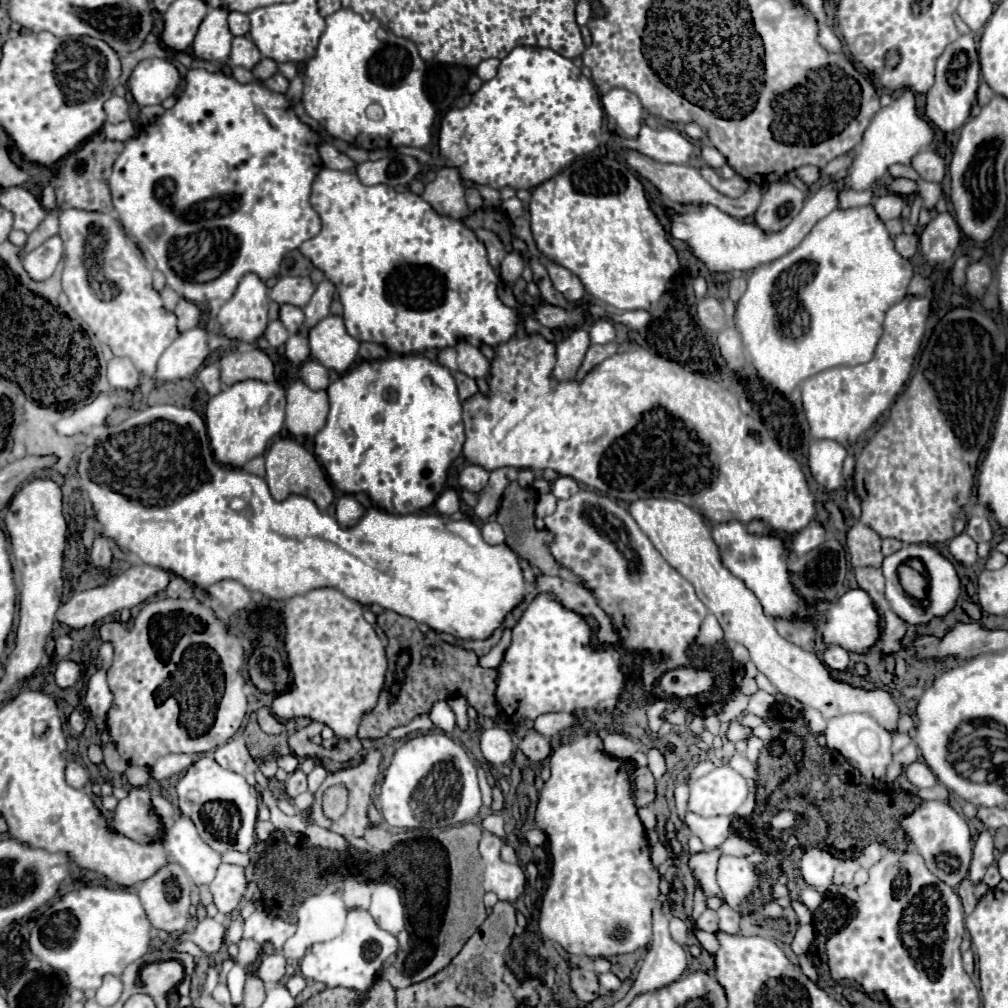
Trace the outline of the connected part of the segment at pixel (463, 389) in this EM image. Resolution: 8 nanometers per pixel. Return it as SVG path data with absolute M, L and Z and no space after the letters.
M462 372L454 374L454 378L456 378L456 386L458 386L458 394L460 394L460 400L462 400L462 402L464 402L464 400L468 400L470 396L478 394L478 386L476 386L476 380L472 380L472 378L464 376Z

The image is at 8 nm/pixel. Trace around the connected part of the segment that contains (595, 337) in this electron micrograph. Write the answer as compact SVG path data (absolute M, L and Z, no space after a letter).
M596 320L594 326L590 326L590 340L592 344L606 344L616 338L614 324L610 320Z

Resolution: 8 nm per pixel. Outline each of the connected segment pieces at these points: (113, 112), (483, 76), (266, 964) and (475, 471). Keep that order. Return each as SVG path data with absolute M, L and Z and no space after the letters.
M112 96L106 104L104 104L104 110L106 110L106 116L108 116L108 122L116 124L116 122L122 122L128 118L128 102L120 96Z
M496 58L484 60L484 62L480 62L480 64L478 64L478 68L476 68L476 74L480 76L480 80L482 80L482 82L486 82L486 80L492 80L492 78L496 76L498 64L500 64L500 60L496 60Z
M270 954L262 960L262 964L258 968L258 976L262 978L262 982L266 986L276 986L286 976L284 966L286 966L286 960L282 954Z
M468 464L459 473L458 484L461 488L470 490L470 492L480 492L488 484L488 476L490 476L490 472L484 470L482 466Z

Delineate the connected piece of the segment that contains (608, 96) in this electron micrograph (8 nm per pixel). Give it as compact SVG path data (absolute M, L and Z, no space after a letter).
M612 88L602 94L602 106L608 118L624 132L626 136L636 136L642 122L642 104L638 96L626 88Z

